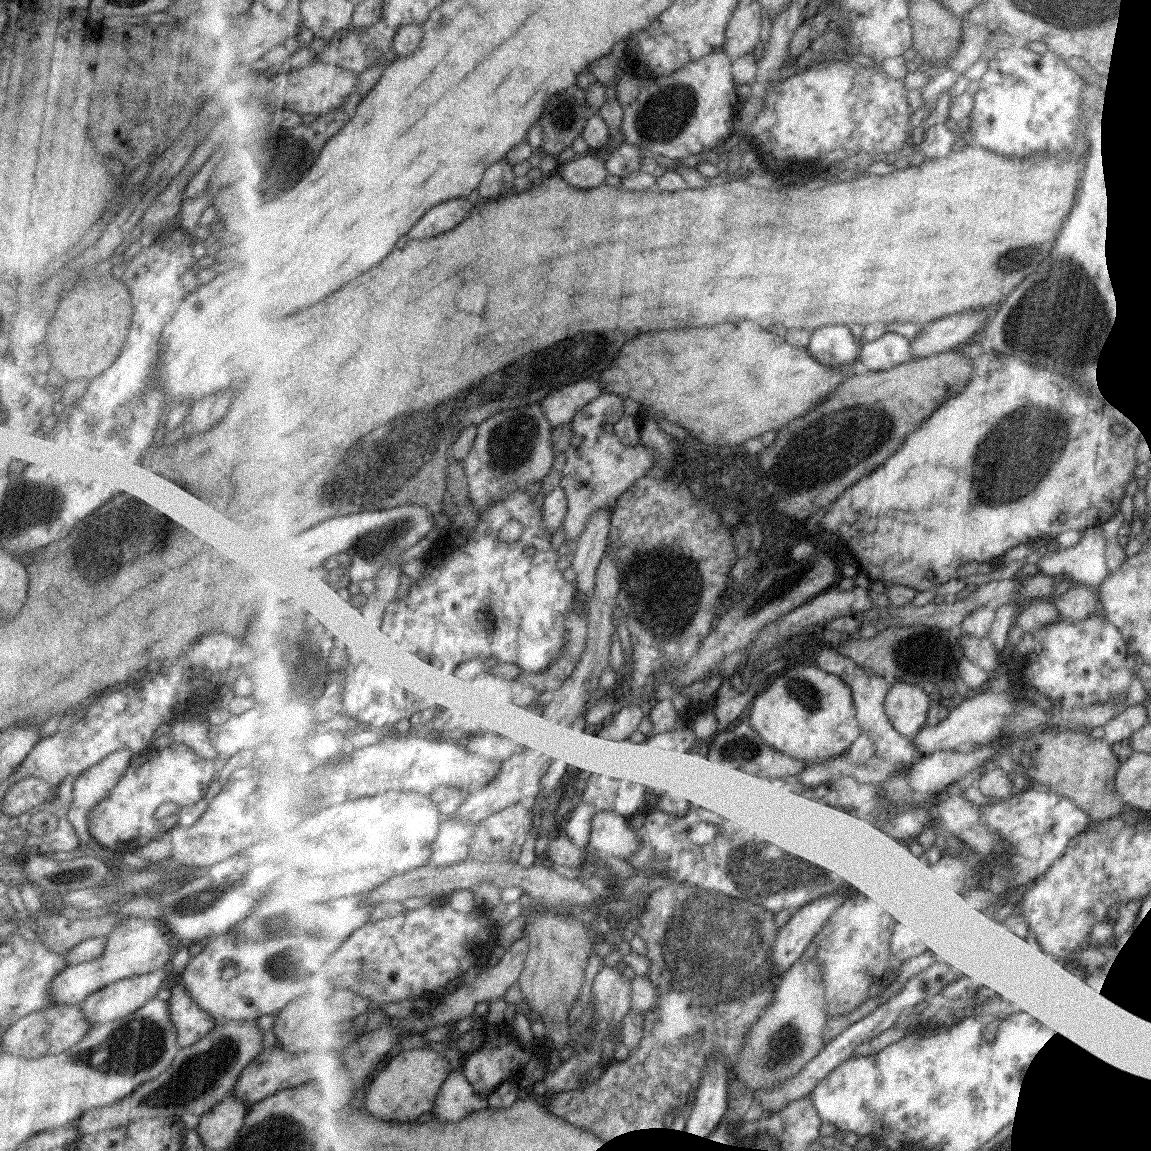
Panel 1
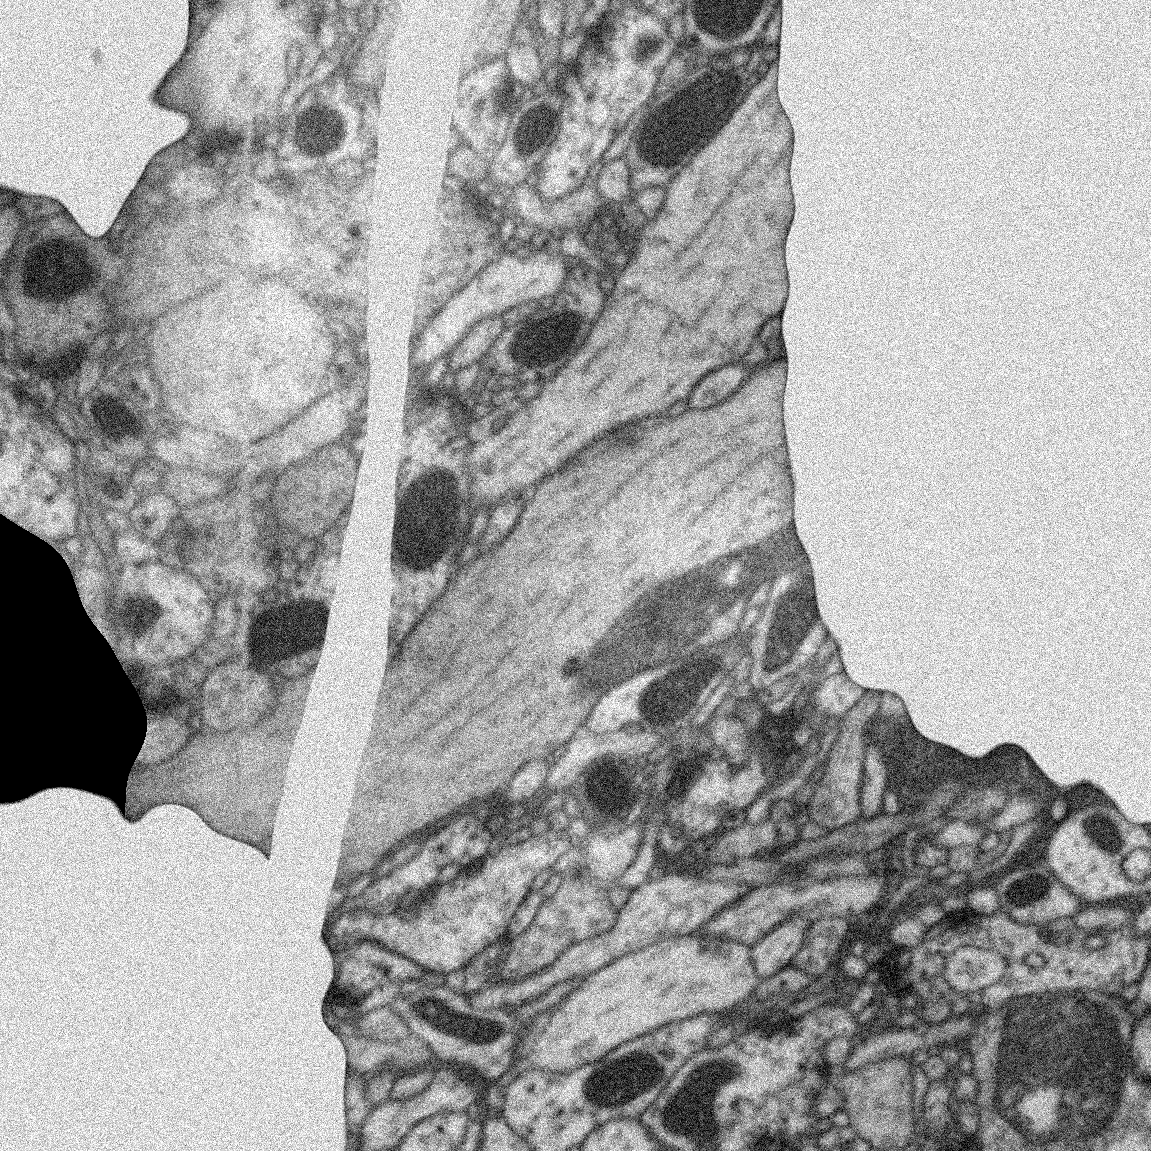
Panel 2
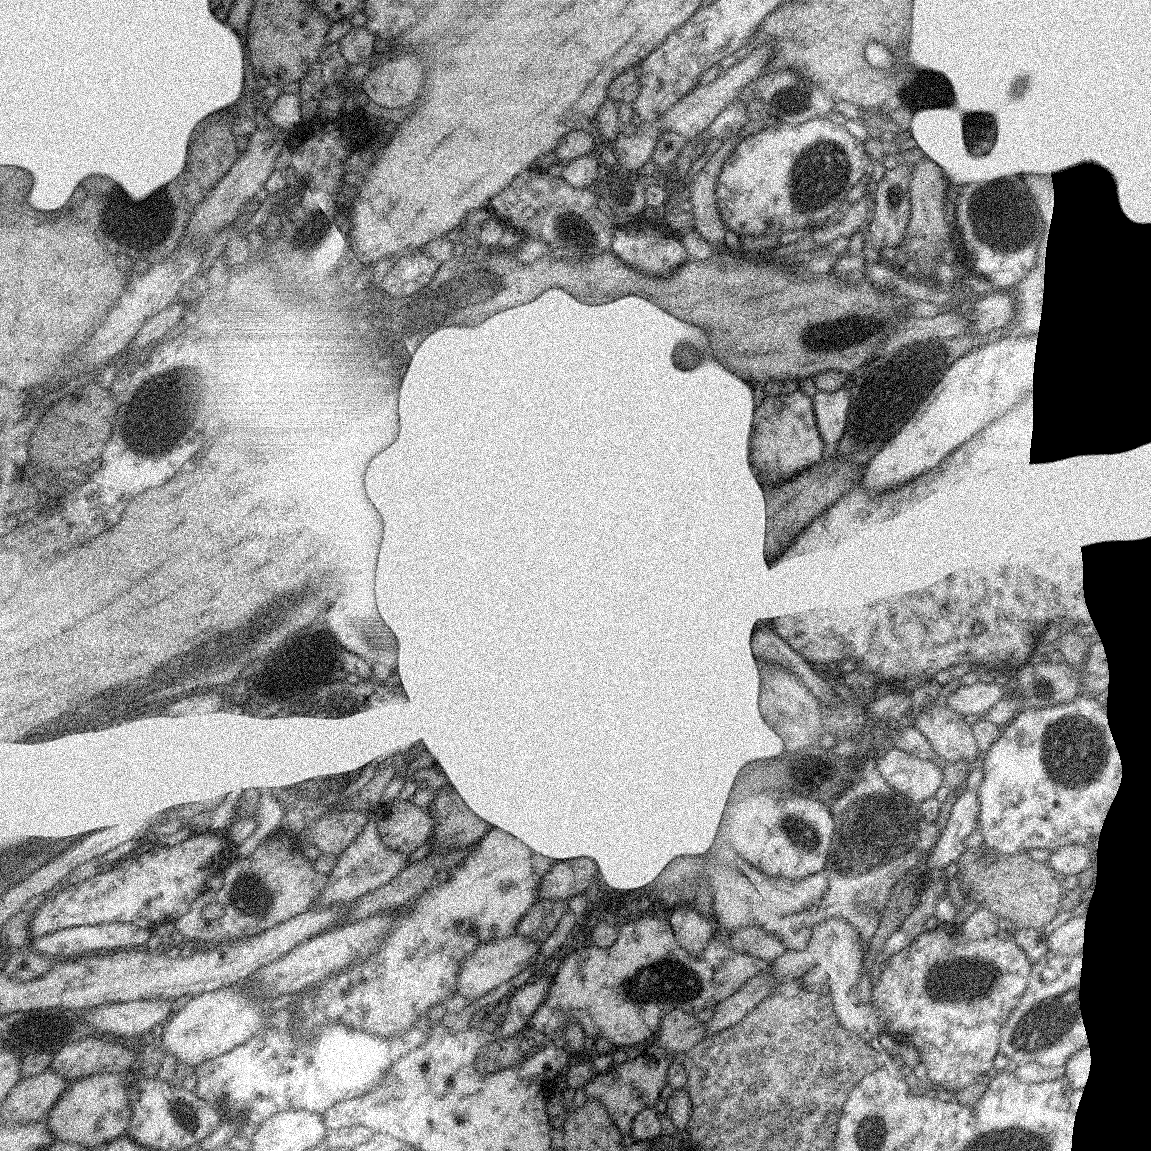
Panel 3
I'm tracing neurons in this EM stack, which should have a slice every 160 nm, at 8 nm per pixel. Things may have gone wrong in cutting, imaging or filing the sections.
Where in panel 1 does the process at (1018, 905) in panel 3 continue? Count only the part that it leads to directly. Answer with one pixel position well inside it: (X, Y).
(1072, 765)

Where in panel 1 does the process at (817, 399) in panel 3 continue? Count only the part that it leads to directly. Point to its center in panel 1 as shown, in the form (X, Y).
(890, 350)

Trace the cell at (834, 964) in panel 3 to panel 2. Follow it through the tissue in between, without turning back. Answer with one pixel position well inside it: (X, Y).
(1150, 1041)

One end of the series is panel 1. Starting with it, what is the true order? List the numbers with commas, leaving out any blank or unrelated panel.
1, 2, 3

